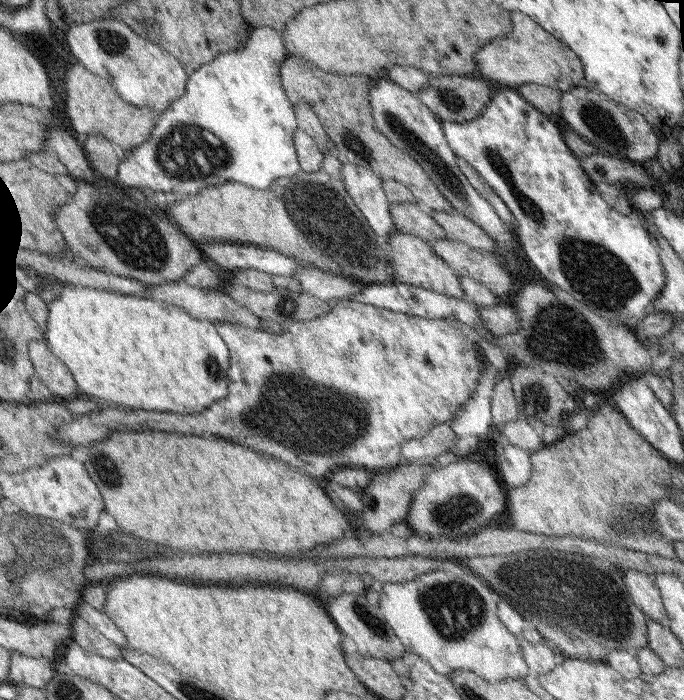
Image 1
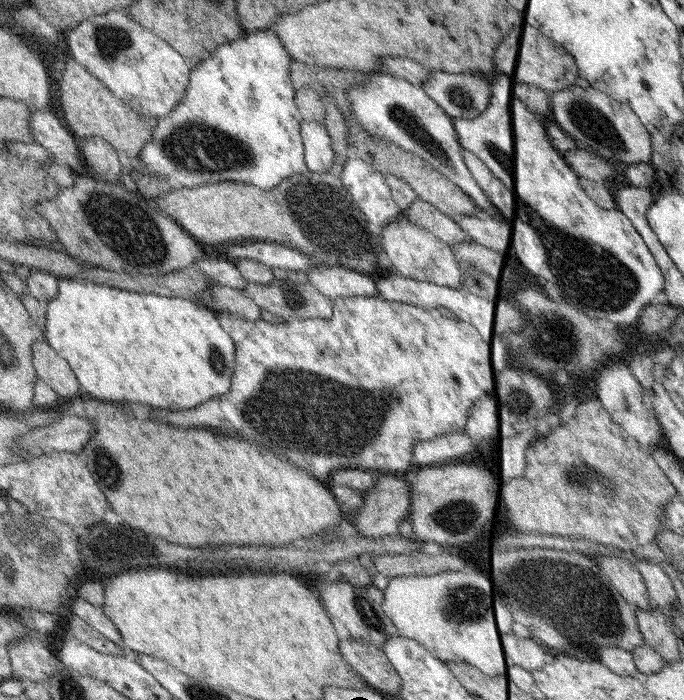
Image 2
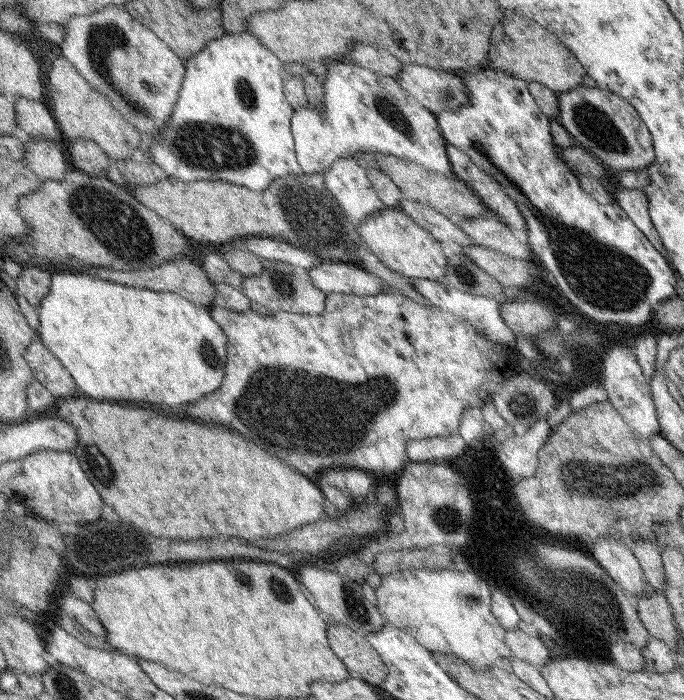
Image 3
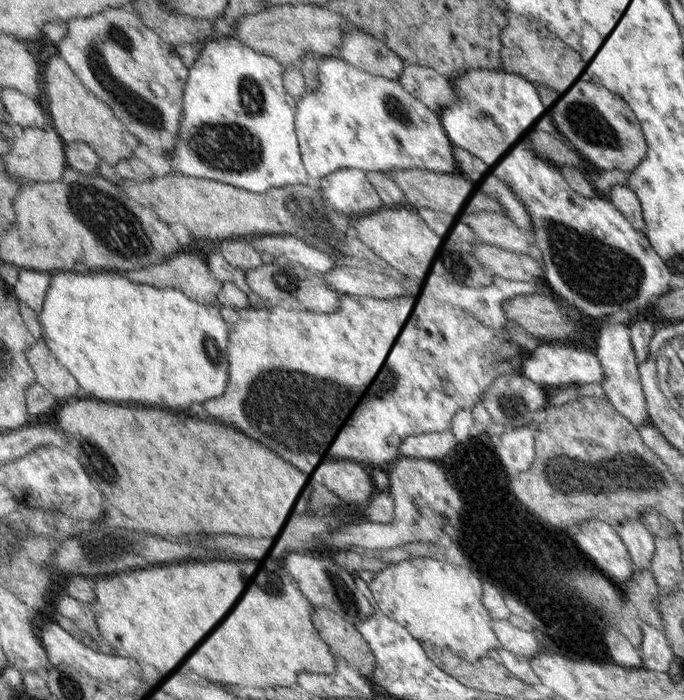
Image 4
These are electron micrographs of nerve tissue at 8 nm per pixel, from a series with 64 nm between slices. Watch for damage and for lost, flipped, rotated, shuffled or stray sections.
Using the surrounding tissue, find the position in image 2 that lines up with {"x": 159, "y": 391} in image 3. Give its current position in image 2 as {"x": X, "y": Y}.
{"x": 164, "y": 391}

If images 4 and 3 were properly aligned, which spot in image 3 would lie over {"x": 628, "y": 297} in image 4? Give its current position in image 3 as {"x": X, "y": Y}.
{"x": 633, "y": 300}

